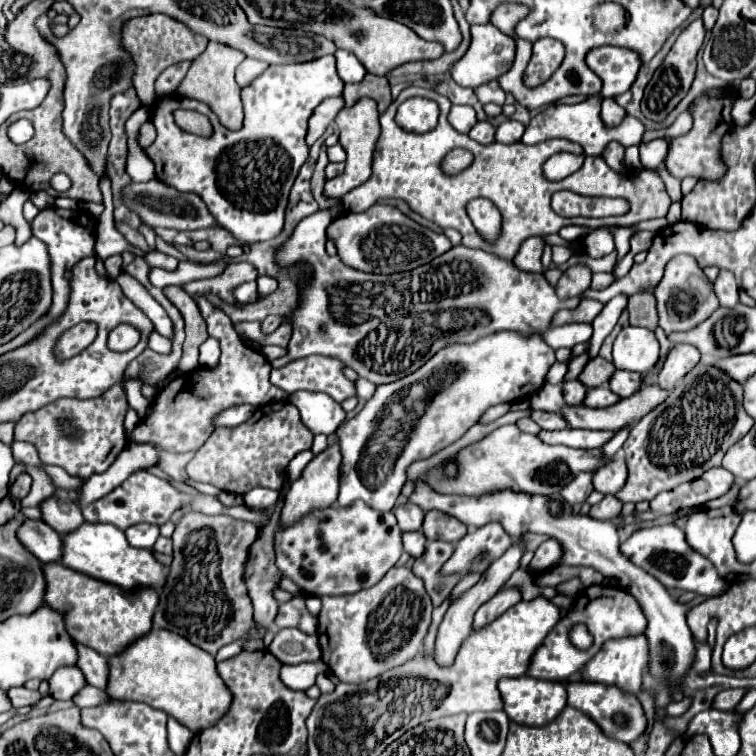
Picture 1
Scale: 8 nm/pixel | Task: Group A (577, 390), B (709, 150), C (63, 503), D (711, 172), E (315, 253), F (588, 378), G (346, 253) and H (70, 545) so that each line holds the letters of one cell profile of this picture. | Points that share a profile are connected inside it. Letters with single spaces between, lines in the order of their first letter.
A
B D
C
E
F
G
H

